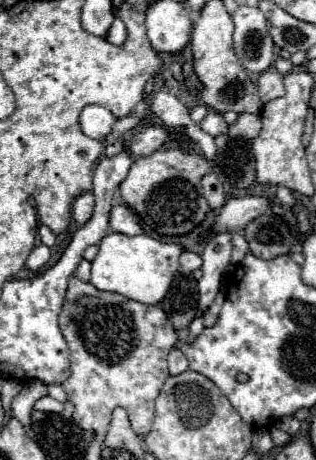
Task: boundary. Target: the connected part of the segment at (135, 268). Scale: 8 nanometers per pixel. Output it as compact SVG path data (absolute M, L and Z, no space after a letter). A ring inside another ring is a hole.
M120 232L106 234L98 244L98 254L92 260L92 278L90 282L98 290L118 292L130 300L142 302L142 304L158 304L166 296L174 274L180 268L180 254L186 252L182 244L174 242L162 242L152 236L140 234L140 236L126 236Z

